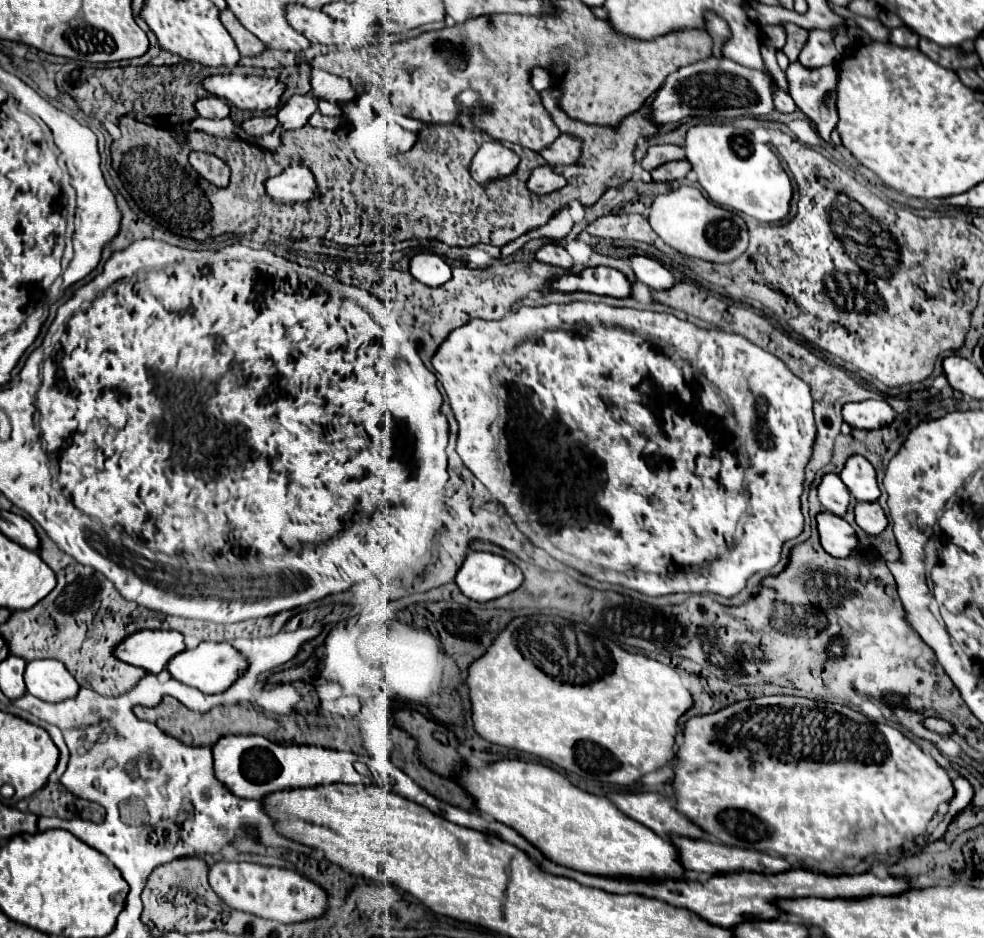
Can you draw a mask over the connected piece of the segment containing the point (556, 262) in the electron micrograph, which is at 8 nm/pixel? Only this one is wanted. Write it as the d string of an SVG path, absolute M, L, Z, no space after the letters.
M545 244L537 254L535 258L539 262L545 262L545 264L551 264L551 266L557 266L557 268L563 268L563 270L569 270L573 266L573 258L569 256L569 252L563 248L563 246L555 246L555 244Z

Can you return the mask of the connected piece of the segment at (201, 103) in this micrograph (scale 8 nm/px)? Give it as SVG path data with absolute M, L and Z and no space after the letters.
M203 98L197 100L195 110L203 118L227 118L229 116L229 104L221 98Z

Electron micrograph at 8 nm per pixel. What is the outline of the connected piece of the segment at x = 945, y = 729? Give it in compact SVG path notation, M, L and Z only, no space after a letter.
M927 718L927 720L925 720L925 726L927 726L929 730L933 730L933 732L937 732L937 734L953 734L953 732L955 732L953 724L949 724L949 722L943 720L943 718Z

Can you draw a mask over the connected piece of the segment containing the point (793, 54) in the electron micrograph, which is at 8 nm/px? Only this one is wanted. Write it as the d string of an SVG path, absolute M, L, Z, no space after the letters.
M783 24L785 30L787 30L787 44L783 48L785 56L789 58L789 62L797 62L797 56L801 52L801 48L805 46L805 40L807 40L807 30L795 26L795 24Z

